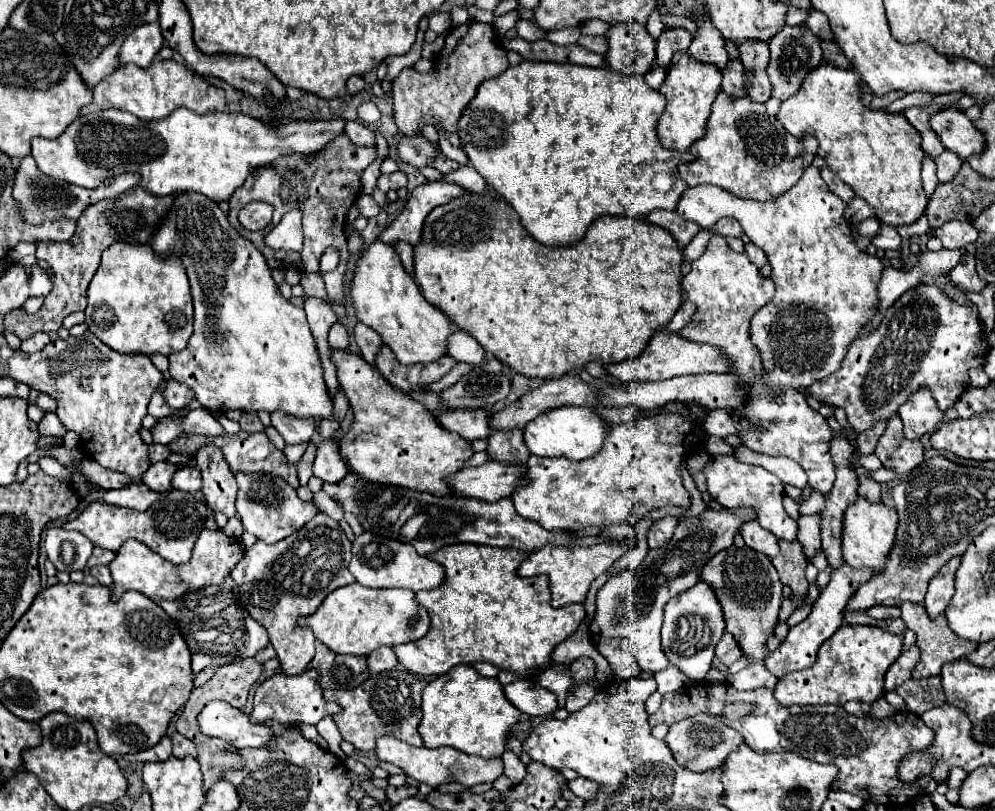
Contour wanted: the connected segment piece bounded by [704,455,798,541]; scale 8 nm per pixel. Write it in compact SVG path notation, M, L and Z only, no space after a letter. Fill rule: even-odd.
M712 455L704 467L704 475L708 481L708 493L712 501L718 501L724 509L738 509L738 507L750 507L756 511L758 523L772 531L778 539L792 541L798 533L798 523L786 513L782 499L784 499L784 485L782 481L758 465L746 465L740 463L734 455Z

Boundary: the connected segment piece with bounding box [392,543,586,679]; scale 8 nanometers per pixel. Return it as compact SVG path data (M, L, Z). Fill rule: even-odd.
M458 543L458 545L446 545L430 553L428 557L438 561L446 569L446 581L438 589L416 593L416 601L422 603L430 613L430 619L432 619L430 629L418 641L392 647L398 657L398 663L416 675L440 677L460 663L486 661L486 663L496 665L502 671L508 671L508 673L514 673L526 679L530 677L530 673L550 667L552 651L556 649L556 645L566 641L586 617L582 603L564 605L560 609L554 609L550 605L548 575L536 575L528 579L518 577L516 567L524 559L524 553L520 551Z

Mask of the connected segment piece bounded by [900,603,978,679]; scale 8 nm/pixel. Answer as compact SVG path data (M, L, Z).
M902 603L900 611L902 611L902 619L904 619L906 627L916 633L916 645L920 649L920 661L912 669L912 677L914 679L940 675L940 669L942 669L944 663L962 659L964 655L972 653L978 647L974 641L968 641L968 639L962 639L962 637L954 635L954 631L948 627L948 621L946 621L944 615L938 615L936 619L930 619L926 615L926 609L922 605L918 605L918 603Z

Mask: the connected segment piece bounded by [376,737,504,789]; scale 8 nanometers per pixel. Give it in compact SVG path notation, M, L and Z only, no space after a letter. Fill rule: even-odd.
M380 737L376 743L376 753L380 761L388 761L396 767L400 767L408 777L416 779L418 783L426 783L432 789L438 789L440 785L446 783L460 783L464 787L476 785L476 783L492 783L502 775L502 761L498 759L482 759L478 755L466 755L458 749L450 747L438 747L438 749L428 749L428 747L412 747L396 737Z

